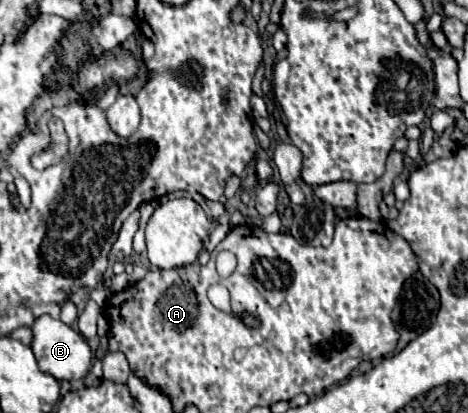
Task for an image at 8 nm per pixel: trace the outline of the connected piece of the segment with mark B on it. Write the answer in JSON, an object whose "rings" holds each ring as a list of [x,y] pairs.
{"rings":[[[49,315],[39,317],[31,329],[33,329],[31,349],[37,357],[37,363],[39,363],[41,371],[53,375],[55,379],[67,379],[67,381],[85,379],[89,375],[93,353],[91,353],[91,347],[87,343],[87,339],[81,333],[73,331],[71,327],[67,327],[59,319],[51,319]]]}

